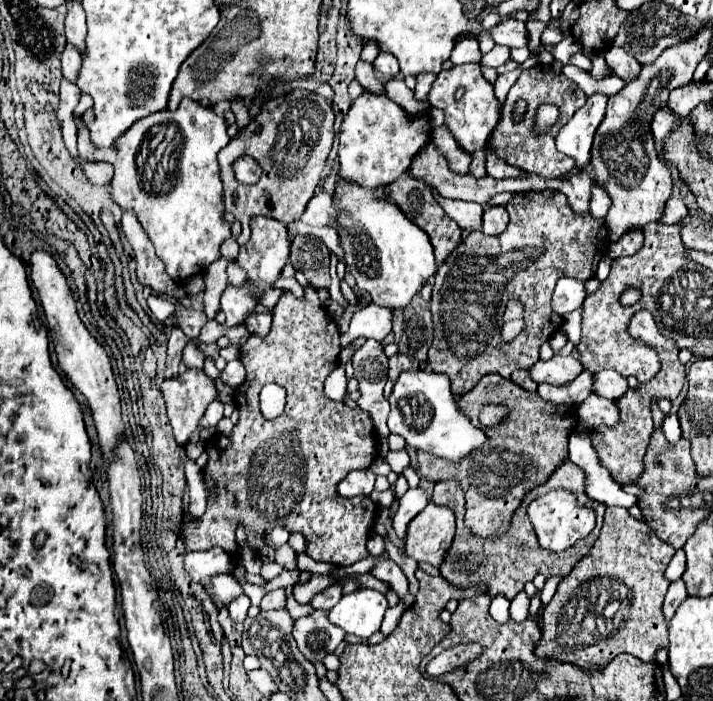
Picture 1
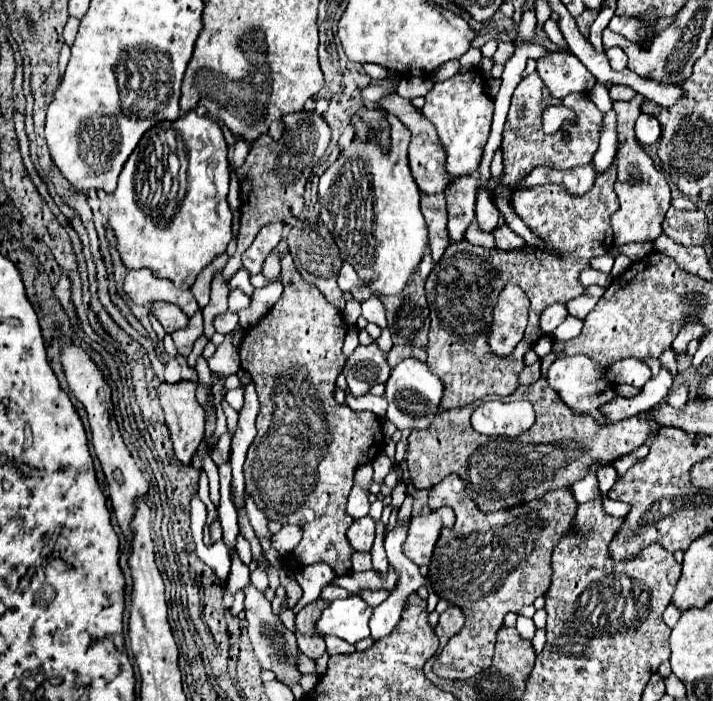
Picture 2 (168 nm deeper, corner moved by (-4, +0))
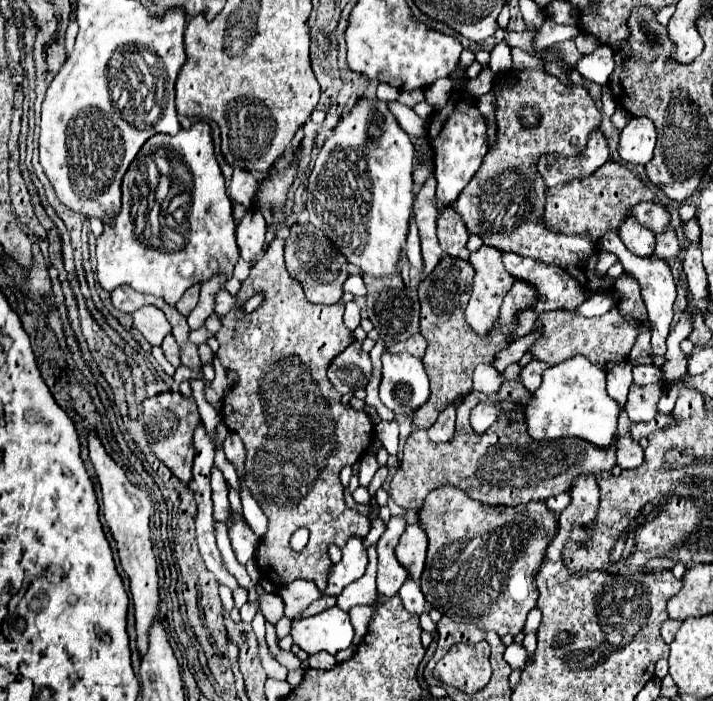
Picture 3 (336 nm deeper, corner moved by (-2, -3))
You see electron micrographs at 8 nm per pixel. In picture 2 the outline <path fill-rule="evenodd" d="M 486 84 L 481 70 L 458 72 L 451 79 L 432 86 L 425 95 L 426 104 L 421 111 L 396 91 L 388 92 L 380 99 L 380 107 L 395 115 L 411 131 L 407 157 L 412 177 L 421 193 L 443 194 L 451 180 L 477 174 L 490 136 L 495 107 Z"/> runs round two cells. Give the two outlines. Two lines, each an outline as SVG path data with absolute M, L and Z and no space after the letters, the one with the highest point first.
M481 70L458 72L451 79L436 82L425 95L426 104L421 113L432 122L441 146L444 146L445 167L451 180L477 174L484 146L490 136L495 107L493 99L488 96L486 84Z
M396 91L384 94L379 103L381 108L387 111L387 113L395 115L411 131L411 141L407 150L407 157L412 177L416 185L418 185L420 192L443 194L443 191L447 190L451 178L449 178L445 167L444 146L441 146L440 138L432 122L428 121L423 113L412 105L411 100L400 97Z

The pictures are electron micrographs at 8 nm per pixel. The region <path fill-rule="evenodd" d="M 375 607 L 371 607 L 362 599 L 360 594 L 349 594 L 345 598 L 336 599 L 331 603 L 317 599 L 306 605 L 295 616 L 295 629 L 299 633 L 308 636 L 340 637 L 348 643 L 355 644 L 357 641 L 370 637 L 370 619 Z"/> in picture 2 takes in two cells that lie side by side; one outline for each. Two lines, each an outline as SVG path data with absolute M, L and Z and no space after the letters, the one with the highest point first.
M349 594L345 598L329 603L317 620L321 636L340 637L348 643L370 637L370 619L375 607L371 607L360 594Z
M317 599L317 601L309 603L301 609L295 616L296 631L308 636L321 636L317 630L317 620L320 620L321 612L324 612L324 608L328 605L327 601Z

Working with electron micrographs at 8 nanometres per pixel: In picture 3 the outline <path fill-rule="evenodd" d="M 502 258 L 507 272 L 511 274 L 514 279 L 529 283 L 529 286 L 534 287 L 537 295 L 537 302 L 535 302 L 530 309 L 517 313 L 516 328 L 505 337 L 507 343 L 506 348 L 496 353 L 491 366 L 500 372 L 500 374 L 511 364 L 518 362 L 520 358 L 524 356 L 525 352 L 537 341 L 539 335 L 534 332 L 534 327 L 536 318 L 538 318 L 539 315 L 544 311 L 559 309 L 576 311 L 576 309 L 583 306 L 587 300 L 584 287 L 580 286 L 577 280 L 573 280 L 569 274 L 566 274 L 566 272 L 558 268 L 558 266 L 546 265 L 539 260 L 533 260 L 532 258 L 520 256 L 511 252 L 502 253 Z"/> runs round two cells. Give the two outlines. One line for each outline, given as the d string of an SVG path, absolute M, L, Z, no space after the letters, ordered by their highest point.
M511 252L502 253L502 258L507 272L511 274L514 279L529 283L529 286L533 286L537 295L537 302L535 302L530 309L517 313L516 328L505 337L507 344L515 342L517 338L526 336L530 331L534 331L536 318L544 311L559 309L576 311L576 309L583 306L587 300L584 287L580 286L577 280L573 280L569 274L566 274L566 272L558 268L558 266L546 265L539 260L533 260L532 258L520 256Z
M530 331L530 333L526 334L526 336L517 338L515 342L507 344L506 348L496 353L491 366L493 366L493 368L502 374L502 372L504 372L508 366L518 362L520 358L524 356L525 352L527 352L528 349L535 344L535 341L537 341L538 337L538 333Z

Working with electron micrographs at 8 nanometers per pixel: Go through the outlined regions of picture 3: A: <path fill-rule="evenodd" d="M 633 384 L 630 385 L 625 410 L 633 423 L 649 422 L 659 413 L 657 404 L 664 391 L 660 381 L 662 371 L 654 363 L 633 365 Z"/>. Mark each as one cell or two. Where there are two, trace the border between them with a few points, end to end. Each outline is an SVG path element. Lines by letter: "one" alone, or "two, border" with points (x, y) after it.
A: two, border (633, 383), (638, 385), (652, 382), (659, 383)

